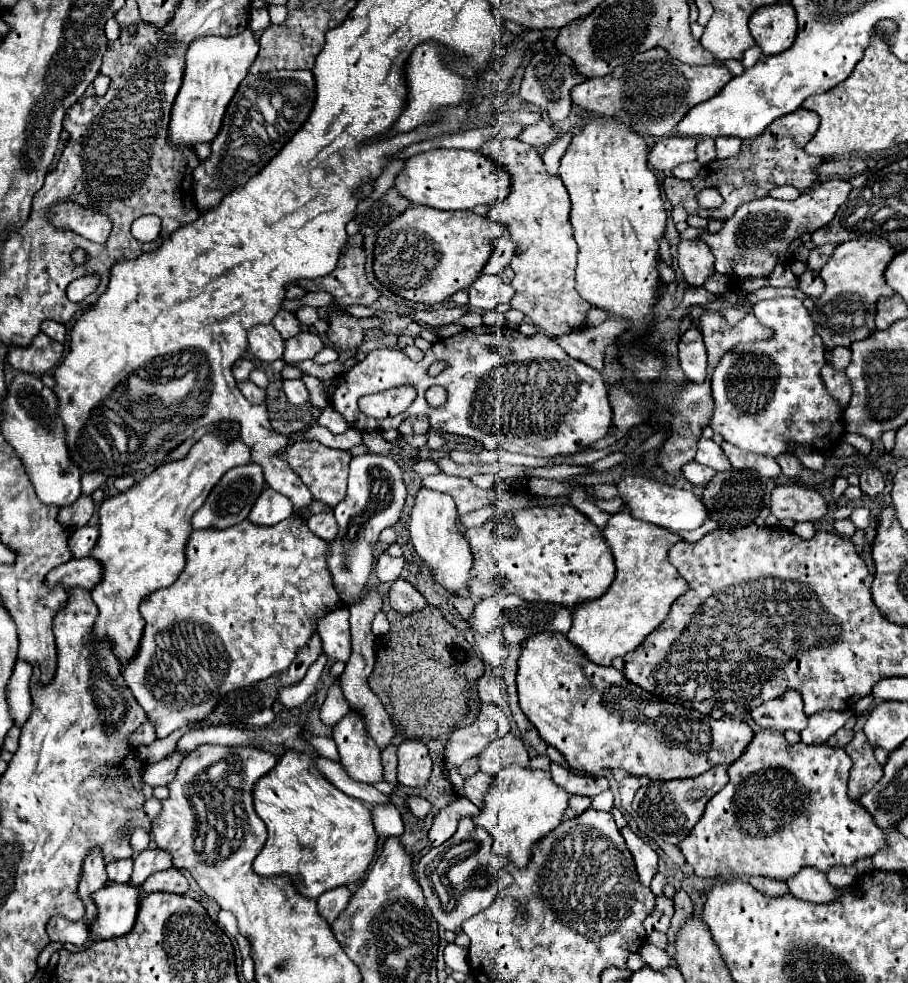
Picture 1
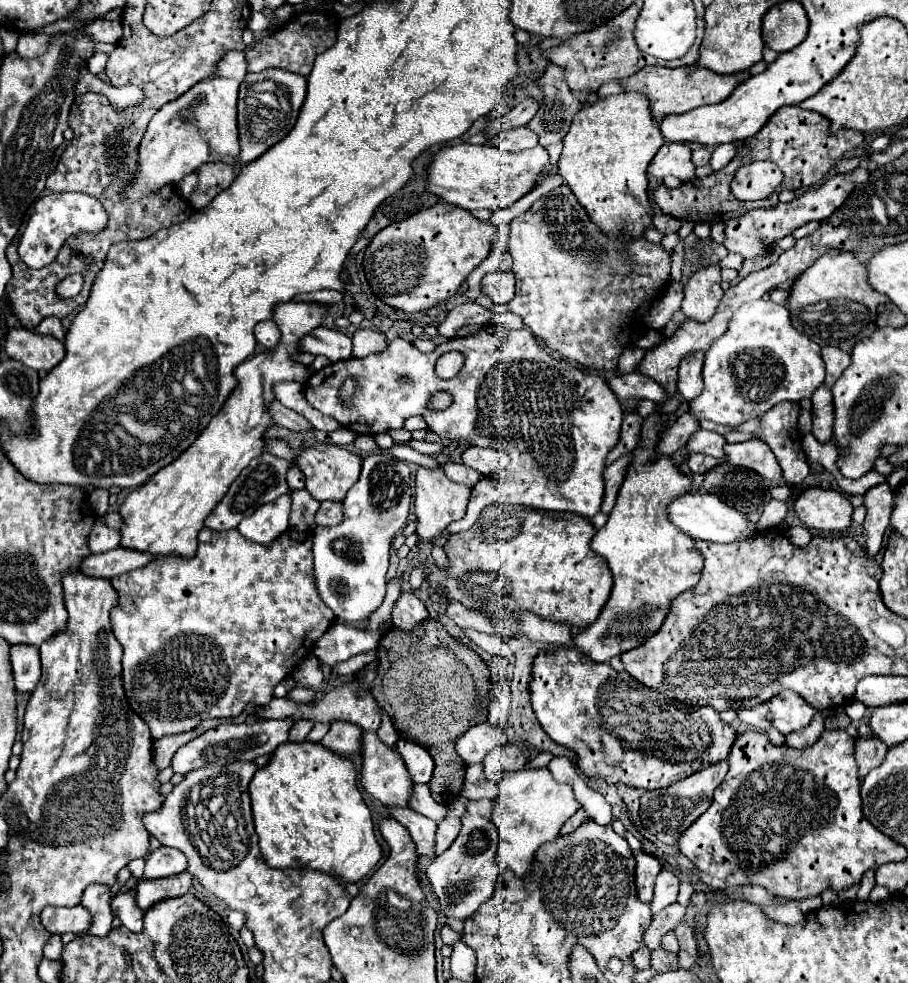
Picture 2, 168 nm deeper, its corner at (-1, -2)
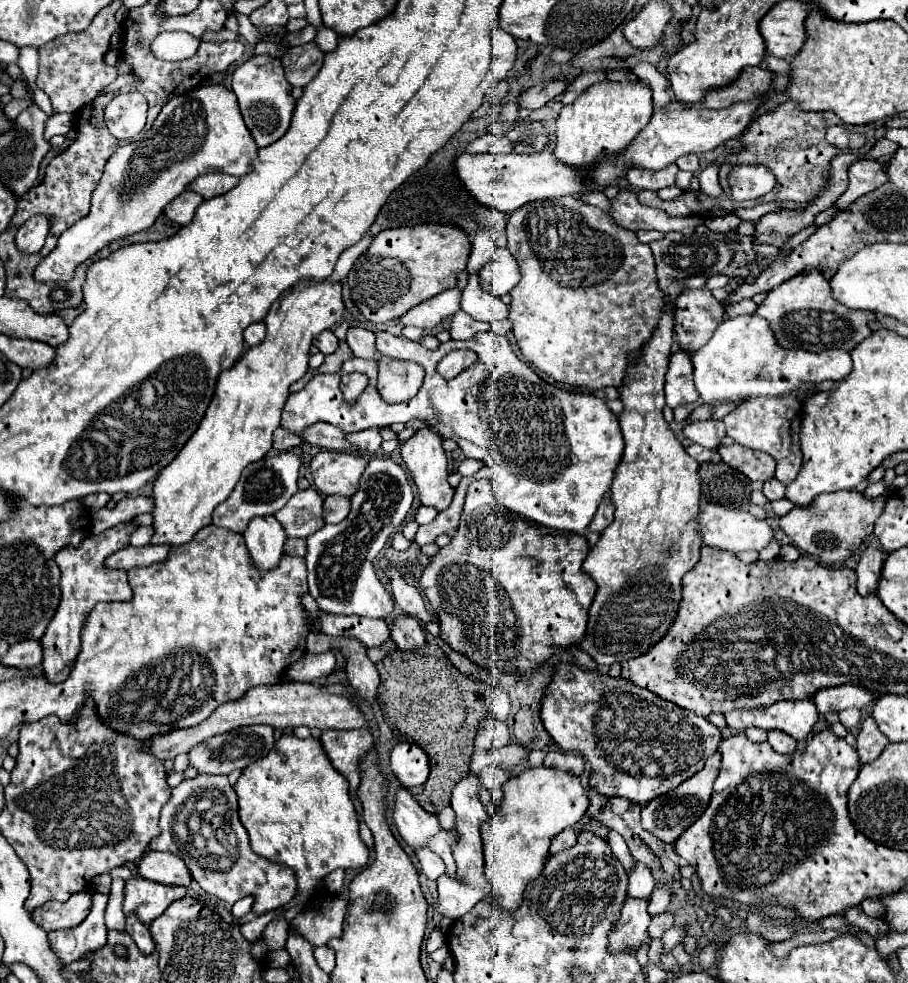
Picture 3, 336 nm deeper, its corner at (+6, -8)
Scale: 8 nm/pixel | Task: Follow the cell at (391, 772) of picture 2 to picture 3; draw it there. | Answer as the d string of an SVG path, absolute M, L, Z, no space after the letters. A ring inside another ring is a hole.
M406 787L396 789L396 803L392 813L394 825L398 827L400 835L412 849L426 845L426 839L436 835L436 831L440 831L436 815L424 811Z

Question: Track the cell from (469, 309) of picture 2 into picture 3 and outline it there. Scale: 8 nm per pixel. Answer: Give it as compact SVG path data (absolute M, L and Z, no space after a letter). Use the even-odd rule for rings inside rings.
M478 274L468 279L466 289L462 291L462 311L466 311L472 319L484 323L502 321L508 317L508 307L494 295L480 289Z

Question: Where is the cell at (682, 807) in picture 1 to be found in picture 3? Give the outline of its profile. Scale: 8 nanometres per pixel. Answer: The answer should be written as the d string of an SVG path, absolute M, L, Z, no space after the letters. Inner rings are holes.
M712 755L712 759L708 759L708 763L704 765L704 769L696 775L692 775L688 781L684 781L680 787L668 791L666 795L660 795L652 801L648 801L642 807L642 827L652 833L654 837L658 837L664 843L674 843L684 831L686 827L690 827L708 807L710 803L710 795L712 795L712 785L718 777L718 767L720 767L720 755Z

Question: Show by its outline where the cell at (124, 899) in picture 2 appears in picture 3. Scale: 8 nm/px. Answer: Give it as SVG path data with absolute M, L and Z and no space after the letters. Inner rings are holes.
M128 915L126 917L126 933L136 941L138 949L144 953L150 953L154 949L154 941L150 937L150 931L146 929L144 923L138 921L136 915Z

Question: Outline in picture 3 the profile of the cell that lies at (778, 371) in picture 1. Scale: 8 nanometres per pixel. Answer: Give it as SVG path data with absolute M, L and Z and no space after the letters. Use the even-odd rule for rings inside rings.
M758 315L724 319L712 339L692 355L692 365L700 403L712 407L720 403L740 405L754 397L782 397L800 391L802 385L840 381L852 371L852 359L846 351L832 349L812 353L806 349L780 347L768 321Z

